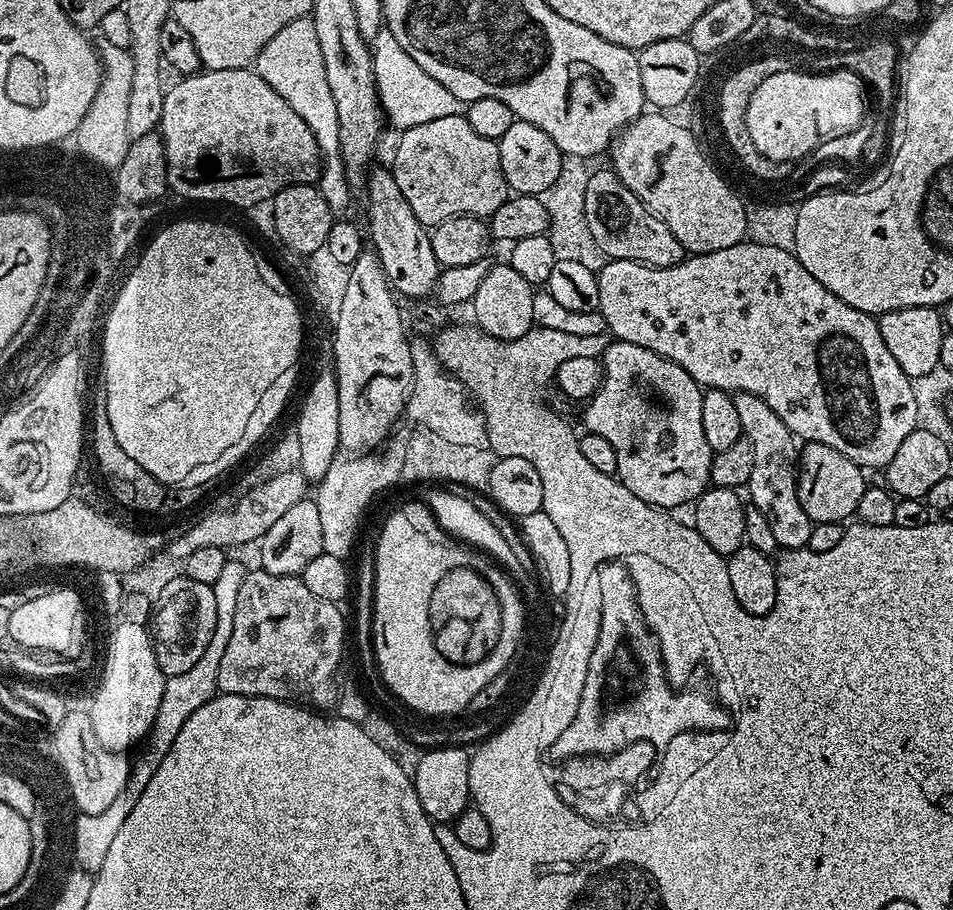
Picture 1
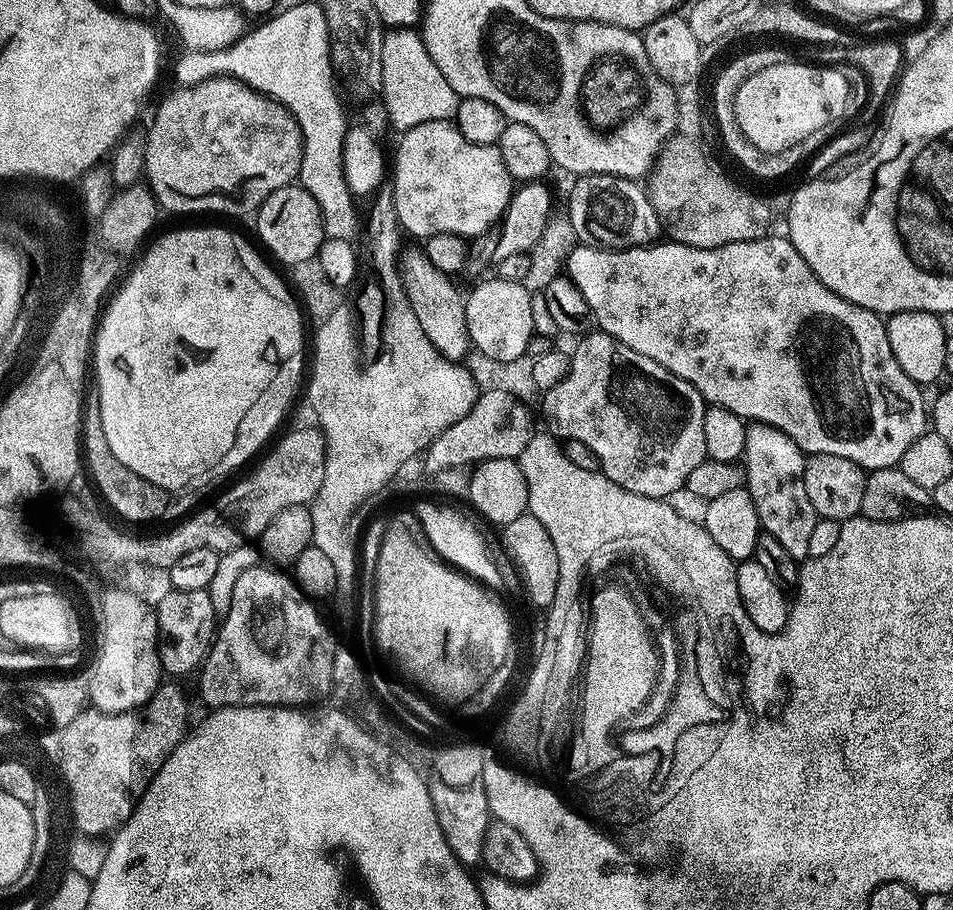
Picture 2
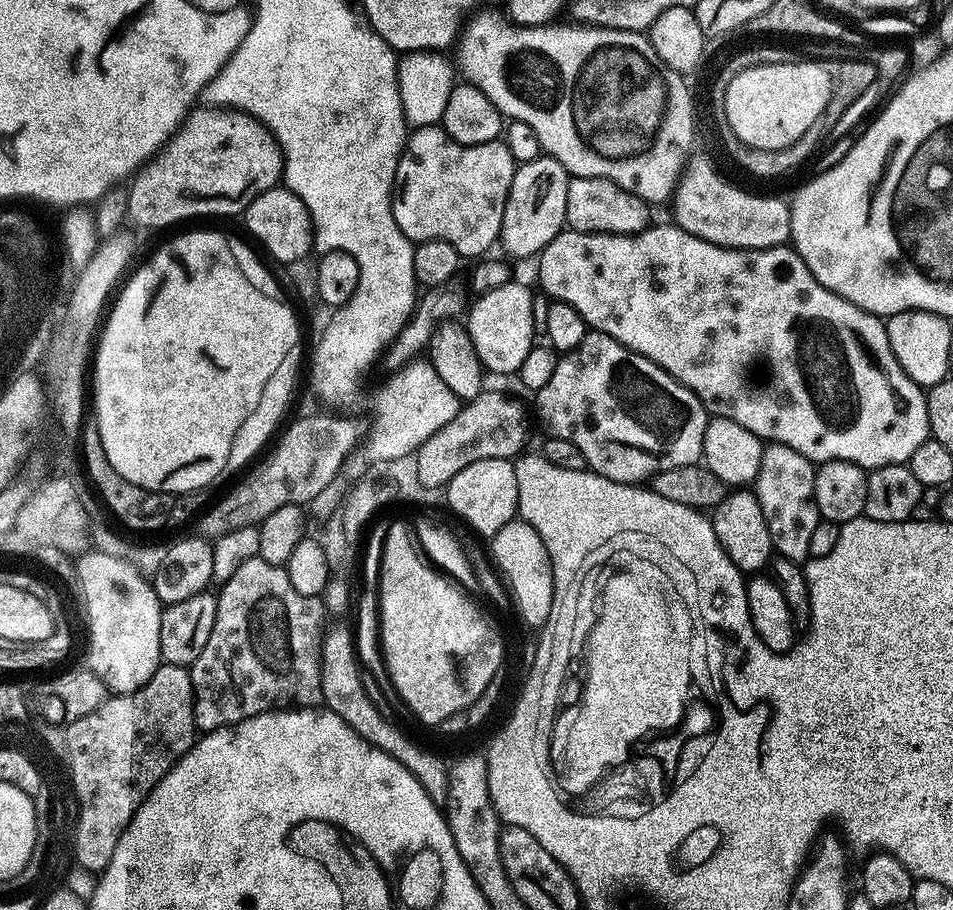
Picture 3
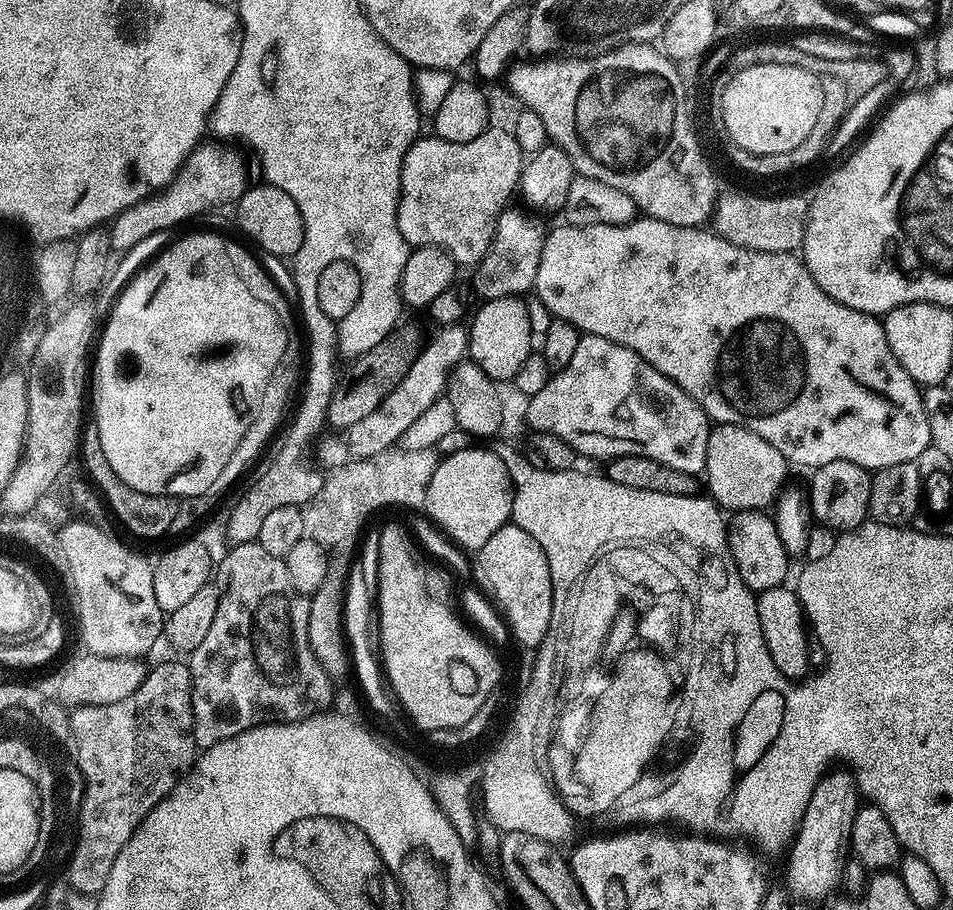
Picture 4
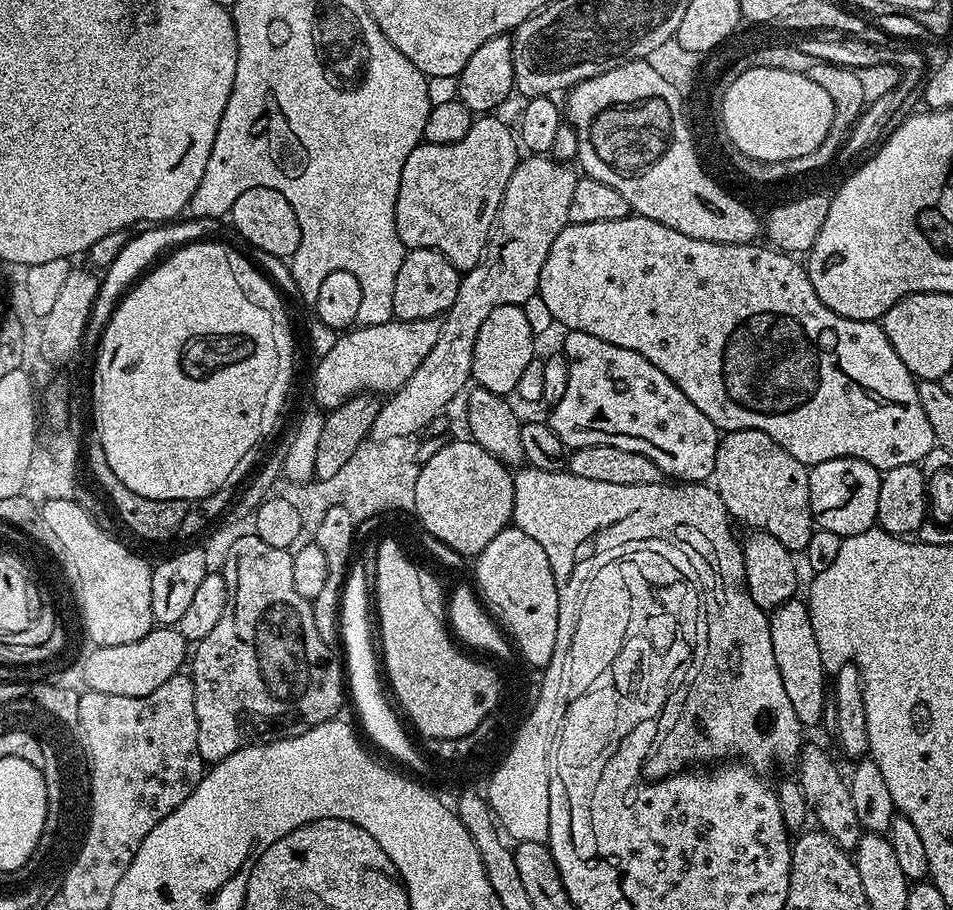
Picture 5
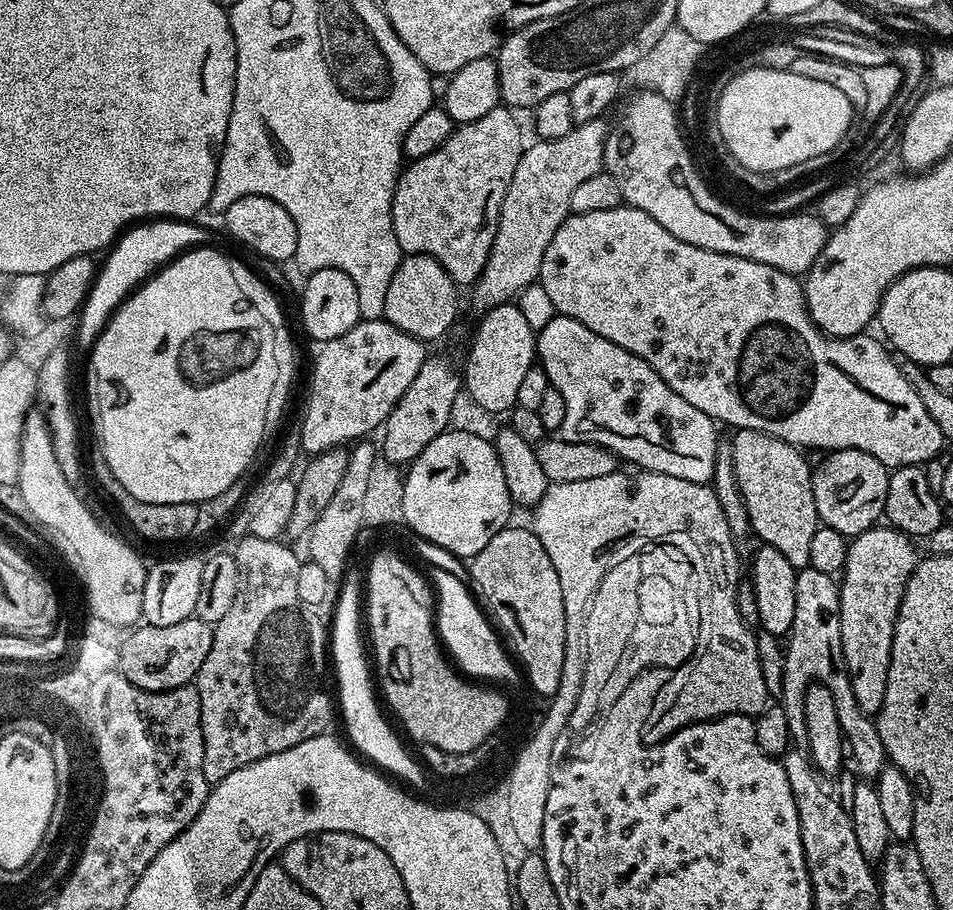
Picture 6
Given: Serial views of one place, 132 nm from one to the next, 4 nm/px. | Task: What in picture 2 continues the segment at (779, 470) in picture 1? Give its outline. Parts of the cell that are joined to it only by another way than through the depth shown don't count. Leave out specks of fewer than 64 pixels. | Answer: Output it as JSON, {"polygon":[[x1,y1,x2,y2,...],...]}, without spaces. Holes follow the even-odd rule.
{"polygon":[[752,422,746,430,742,463,746,487,754,498,761,529,774,534,776,541,790,553,790,558,797,562,809,559,810,537,818,517,814,506,810,506,810,498,806,498,806,453,782,430,769,424]]}

